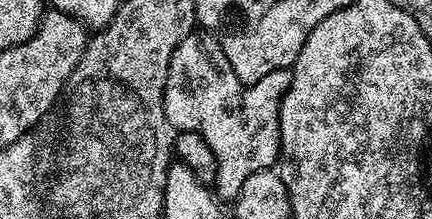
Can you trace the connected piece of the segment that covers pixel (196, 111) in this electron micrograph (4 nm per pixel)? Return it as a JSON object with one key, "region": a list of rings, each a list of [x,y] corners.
{"region":[[[194,29],[190,35],[183,37],[179,45],[171,53],[171,65],[167,73],[167,85],[163,93],[163,109],[167,121],[177,131],[194,131],[203,137],[203,141],[211,149],[213,160],[217,166],[215,194],[218,200],[233,201],[247,177],[261,170],[270,169],[278,162],[281,154],[281,98],[291,85],[292,70],[286,69],[267,73],[258,83],[246,85],[235,77],[231,69],[231,61],[223,53],[219,41],[204,29]]]}

